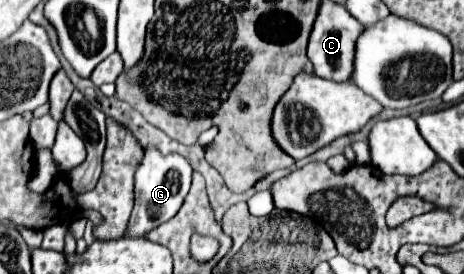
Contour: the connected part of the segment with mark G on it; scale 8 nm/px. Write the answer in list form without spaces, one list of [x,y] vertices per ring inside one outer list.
[[[143,146],[143,160],[135,172],[135,208],[125,238],[143,238],[147,232],[173,218],[189,192],[191,172],[189,162],[181,154],[171,152],[163,156],[155,146]]]

